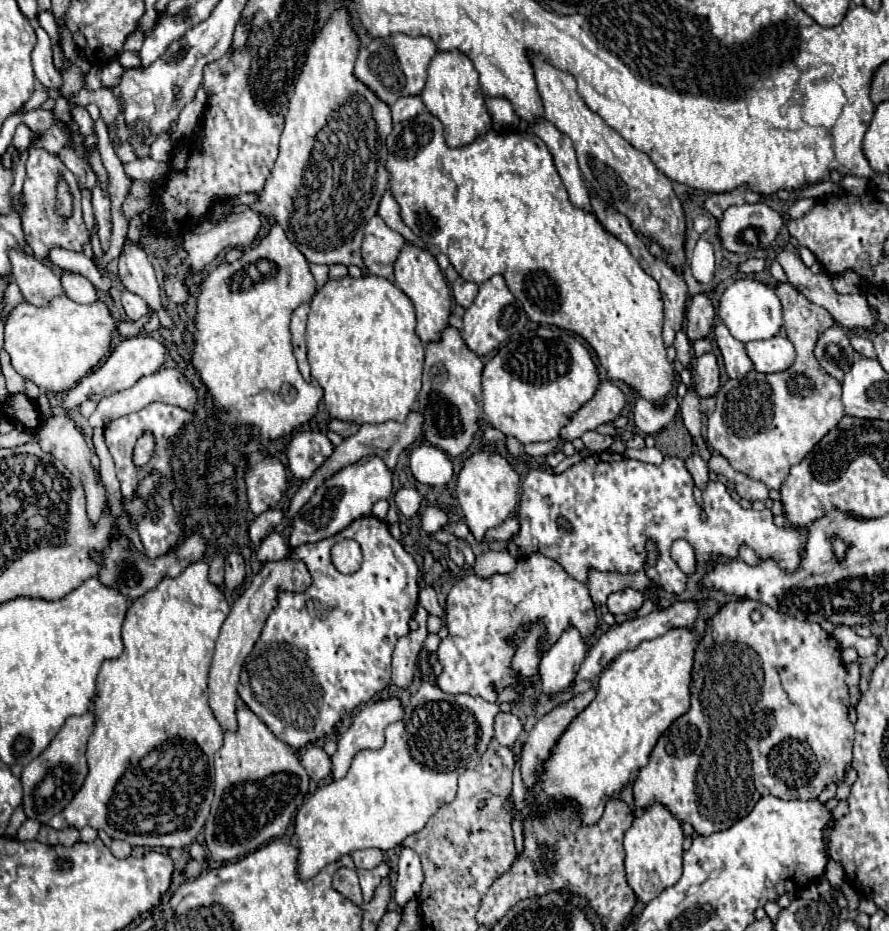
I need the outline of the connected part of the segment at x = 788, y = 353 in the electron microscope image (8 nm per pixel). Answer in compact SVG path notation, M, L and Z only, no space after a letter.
M773 336L769 340L759 340L759 342L749 342L745 348L747 348L747 356L751 358L755 370L763 372L763 374L783 372L795 360L795 348L783 336Z

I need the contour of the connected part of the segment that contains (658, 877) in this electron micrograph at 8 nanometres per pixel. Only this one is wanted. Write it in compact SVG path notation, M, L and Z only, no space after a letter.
M653 806L637 814L633 826L627 830L625 840L625 876L627 884L635 892L637 900L647 904L663 890L675 886L681 878L681 856L683 856L683 830L681 822L675 820L665 806Z

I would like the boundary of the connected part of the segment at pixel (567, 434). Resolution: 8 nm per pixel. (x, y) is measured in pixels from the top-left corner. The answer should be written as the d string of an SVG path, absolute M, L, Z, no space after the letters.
M611 380L601 382L595 396L561 430L561 440L575 440L587 430L595 430L601 424L617 420L623 406L625 406L625 394L621 392L621 388Z

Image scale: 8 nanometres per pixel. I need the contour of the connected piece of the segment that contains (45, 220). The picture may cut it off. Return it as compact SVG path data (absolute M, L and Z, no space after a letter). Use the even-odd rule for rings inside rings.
M29 148L29 156L25 162L25 184L23 184L23 198L21 198L21 222L23 222L23 232L27 238L27 244L31 246L33 254L39 260L49 260L47 252L51 246L59 246L65 250L73 250L73 252L81 252L83 250L83 242L89 240L89 232L87 226L83 222L83 214L81 214L81 190L79 184L73 176L73 172L61 162L61 158L57 154L47 152L45 148ZM57 174L61 174L69 186L71 186L71 194L73 194L73 216L69 220L61 220L57 214L53 214L55 208L55 180Z

